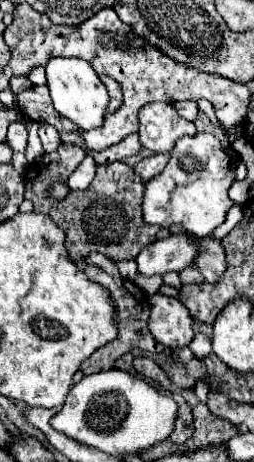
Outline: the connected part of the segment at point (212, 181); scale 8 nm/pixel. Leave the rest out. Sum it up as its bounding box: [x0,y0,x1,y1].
[144,133,234,237]

